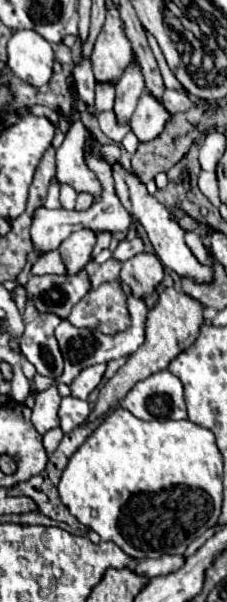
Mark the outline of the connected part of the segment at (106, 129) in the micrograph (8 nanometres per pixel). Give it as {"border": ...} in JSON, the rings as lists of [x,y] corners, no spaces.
{"border":[[[103,111],[97,115],[97,121],[99,121],[99,127],[103,133],[108,136],[114,142],[120,142],[120,136],[124,136],[131,131],[129,123],[124,125],[118,125],[113,111]]]}

